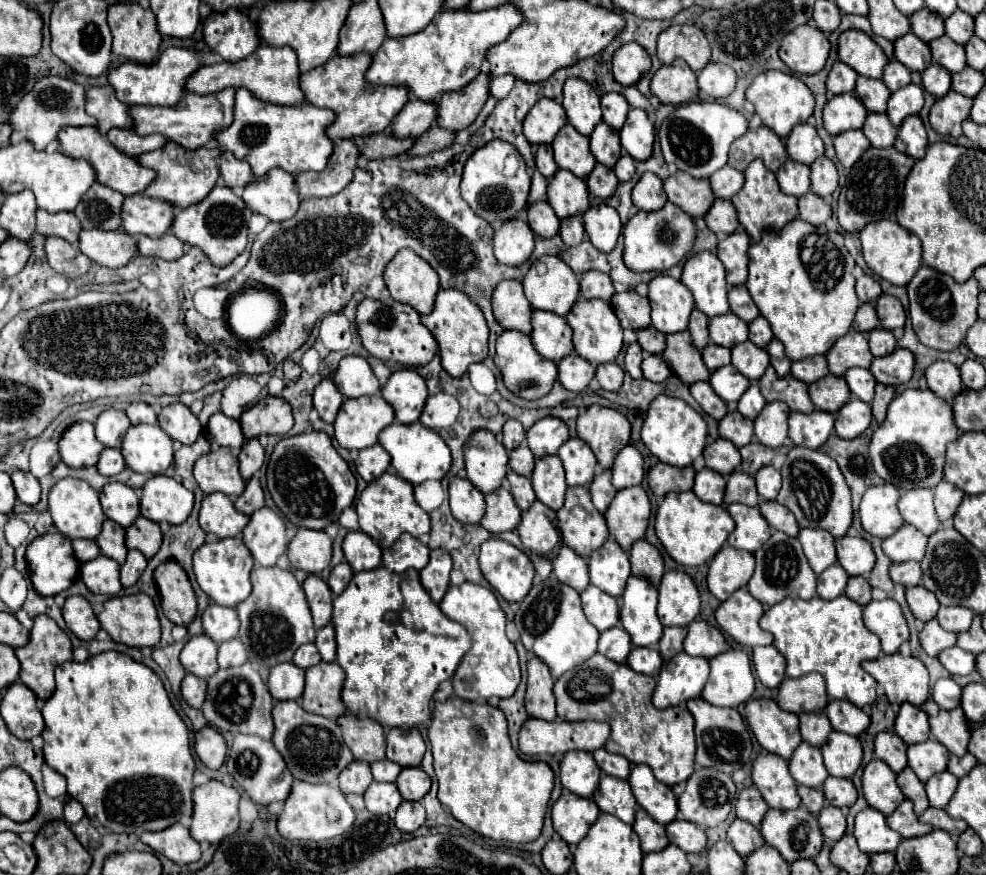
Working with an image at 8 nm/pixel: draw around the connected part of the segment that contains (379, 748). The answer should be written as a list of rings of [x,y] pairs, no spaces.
[[[344,714],[338,720],[338,726],[342,728],[342,736],[350,752],[354,754],[356,760],[366,760],[366,762],[376,762],[384,760],[384,730],[378,722],[372,718],[354,718],[352,714]]]

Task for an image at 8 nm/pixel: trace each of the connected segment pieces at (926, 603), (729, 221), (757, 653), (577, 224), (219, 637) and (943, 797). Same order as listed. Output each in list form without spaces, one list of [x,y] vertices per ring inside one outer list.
[[[924,586],[906,588],[906,602],[908,602],[914,618],[918,618],[922,622],[930,622],[932,618],[936,618],[936,612],[940,608],[936,596],[930,594],[928,590],[924,590]]]
[[[714,200],[712,208],[708,210],[708,214],[704,216],[706,226],[714,232],[714,234],[732,234],[738,228],[738,218],[736,218],[736,210],[734,204],[730,200]]]
[[[766,646],[766,648],[754,648],[752,660],[760,682],[766,688],[778,688],[778,684],[784,680],[784,668],[786,668],[784,656],[774,646]]]
[[[572,216],[572,218],[564,218],[560,222],[560,238],[566,246],[578,246],[584,240],[584,226],[582,222]]]
[[[210,604],[202,614],[202,626],[204,626],[204,634],[208,638],[222,644],[226,640],[232,640],[238,634],[240,620],[238,620],[234,608]]]
[[[944,770],[940,774],[934,774],[926,782],[926,792],[928,792],[930,806],[934,806],[934,808],[946,808],[946,804],[950,802],[956,786],[958,786],[958,778],[954,774],[950,774],[948,770]]]

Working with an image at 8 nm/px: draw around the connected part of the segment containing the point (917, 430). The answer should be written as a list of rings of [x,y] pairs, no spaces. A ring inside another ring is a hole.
[[[904,390],[890,402],[886,420],[874,430],[870,458],[876,474],[900,490],[934,488],[942,480],[946,446],[956,438],[958,428],[948,402],[940,400],[932,390]]]

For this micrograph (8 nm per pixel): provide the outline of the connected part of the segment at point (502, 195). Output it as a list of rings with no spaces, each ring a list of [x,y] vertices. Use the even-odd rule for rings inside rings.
[[[492,140],[484,144],[468,158],[464,166],[460,184],[462,198],[480,218],[490,222],[492,226],[512,220],[516,212],[520,212],[526,206],[528,190],[530,190],[530,176],[526,172],[526,164],[518,154],[518,150],[504,140]]]

